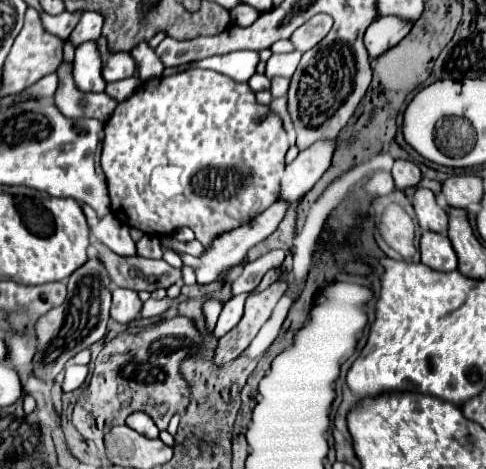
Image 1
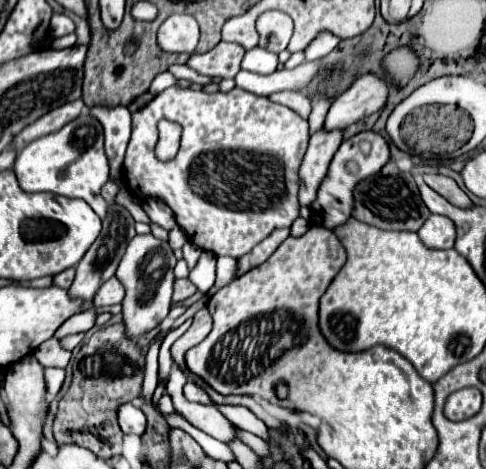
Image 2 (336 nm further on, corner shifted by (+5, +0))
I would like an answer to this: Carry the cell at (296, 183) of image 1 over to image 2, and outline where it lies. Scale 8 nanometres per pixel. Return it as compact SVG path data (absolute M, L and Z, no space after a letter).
M363 75L351 85L349 91L345 91L337 101L333 101L323 127L325 131L347 129L363 117L381 111L385 101L387 83L377 75Z

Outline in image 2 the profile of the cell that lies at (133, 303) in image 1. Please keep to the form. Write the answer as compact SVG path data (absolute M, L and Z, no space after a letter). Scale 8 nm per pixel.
M111 277L105 281L99 291L95 293L95 305L97 307L107 307L107 305L117 305L123 301L123 285L119 285L117 277Z

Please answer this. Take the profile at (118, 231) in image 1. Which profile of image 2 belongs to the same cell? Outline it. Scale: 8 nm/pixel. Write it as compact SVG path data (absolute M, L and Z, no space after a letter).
M135 235L131 243L127 245L127 251L119 263L117 279L125 287L125 299L123 299L123 323L127 325L127 335L131 339L147 333L149 329L157 327L171 309L171 293L173 293L173 267L177 259L173 255L173 249L169 243L165 243L165 259L163 259L163 241L149 235Z

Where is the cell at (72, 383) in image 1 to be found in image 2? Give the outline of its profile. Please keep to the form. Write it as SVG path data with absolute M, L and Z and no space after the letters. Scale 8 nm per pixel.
M45 369L45 379L47 379L49 397L55 397L65 381L65 369Z

